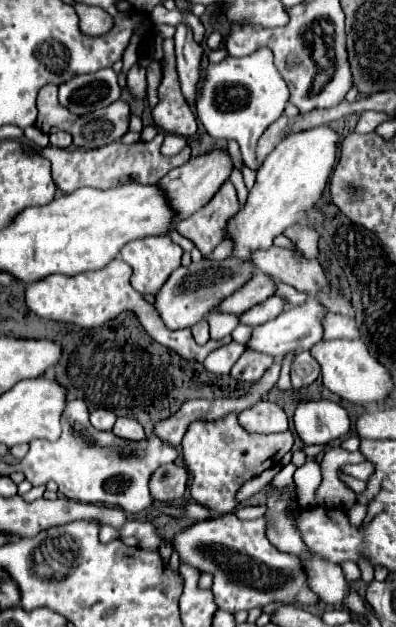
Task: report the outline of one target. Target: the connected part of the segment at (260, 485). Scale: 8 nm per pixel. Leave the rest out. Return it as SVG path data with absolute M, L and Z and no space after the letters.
M276 465L276 467L266 469L264 473L260 473L260 475L256 475L256 477L252 477L252 479L248 479L248 481L242 485L242 489L238 491L238 501L244 501L244 499L252 497L254 493L262 491L262 489L272 481L272 477L274 477L280 469L282 469L282 467L280 467L280 465Z

